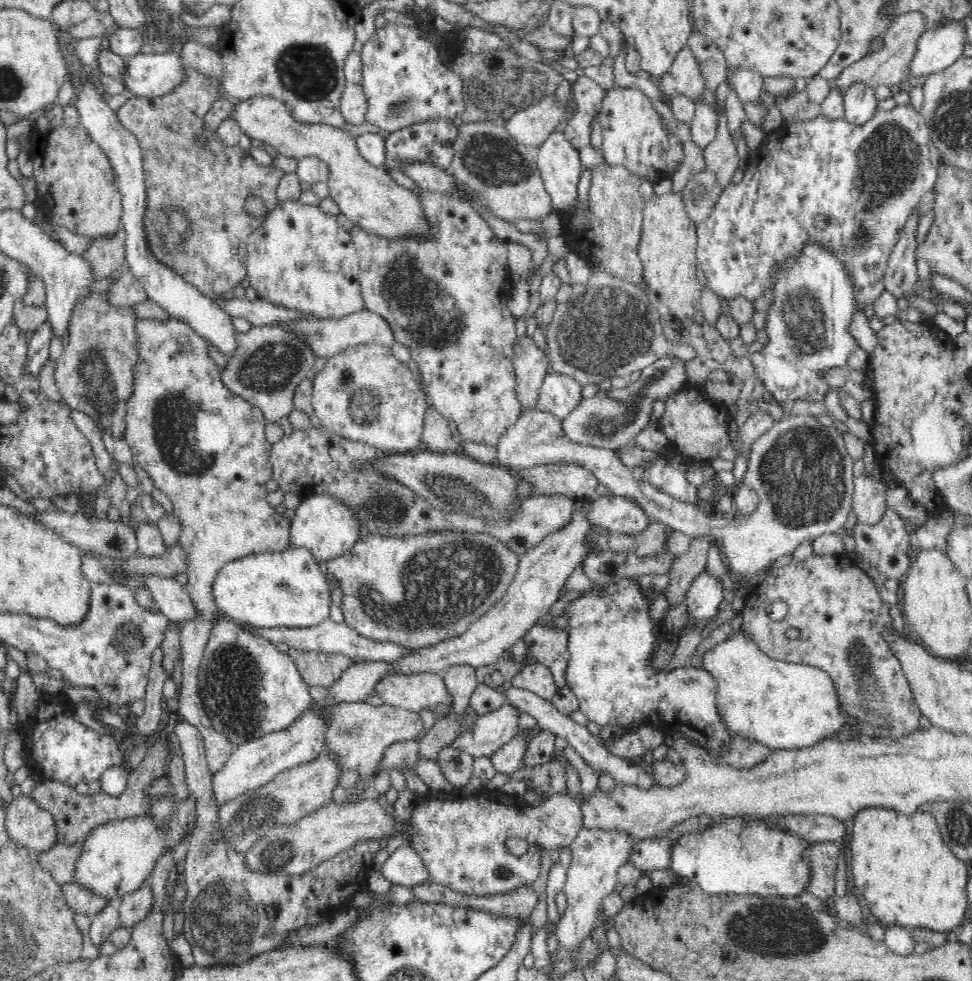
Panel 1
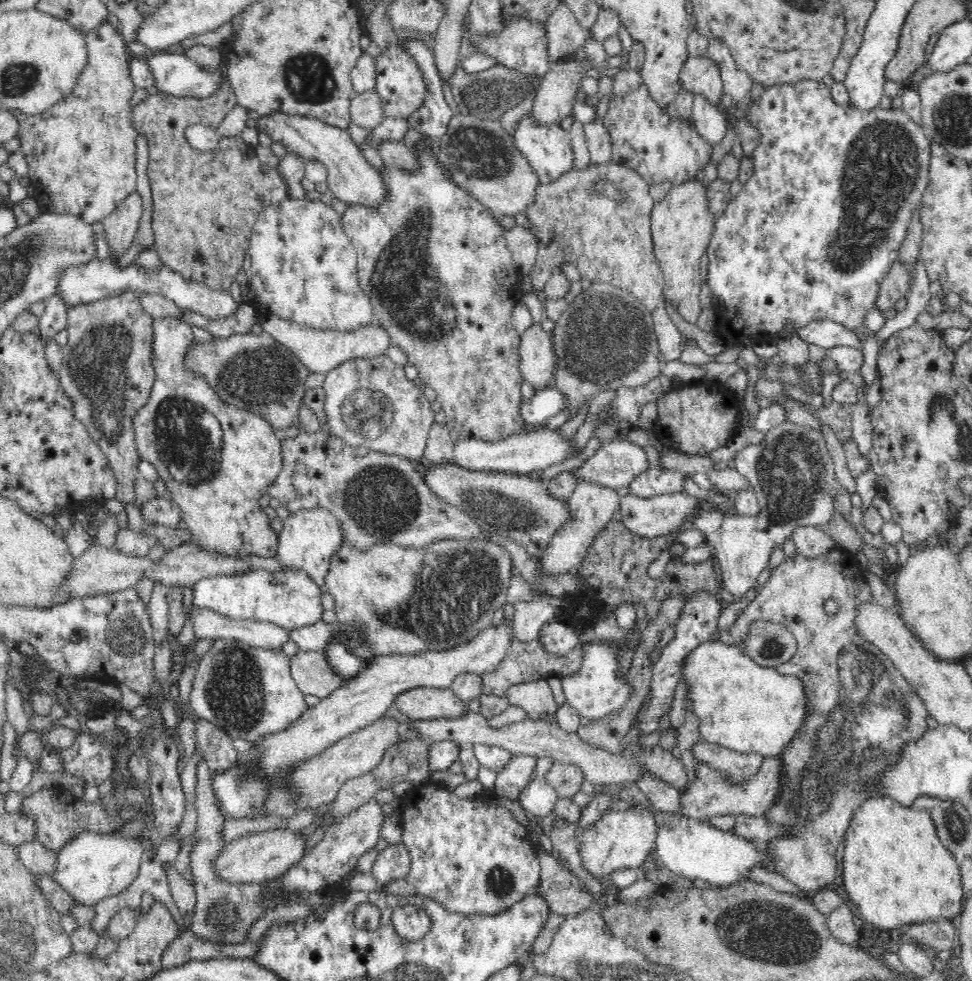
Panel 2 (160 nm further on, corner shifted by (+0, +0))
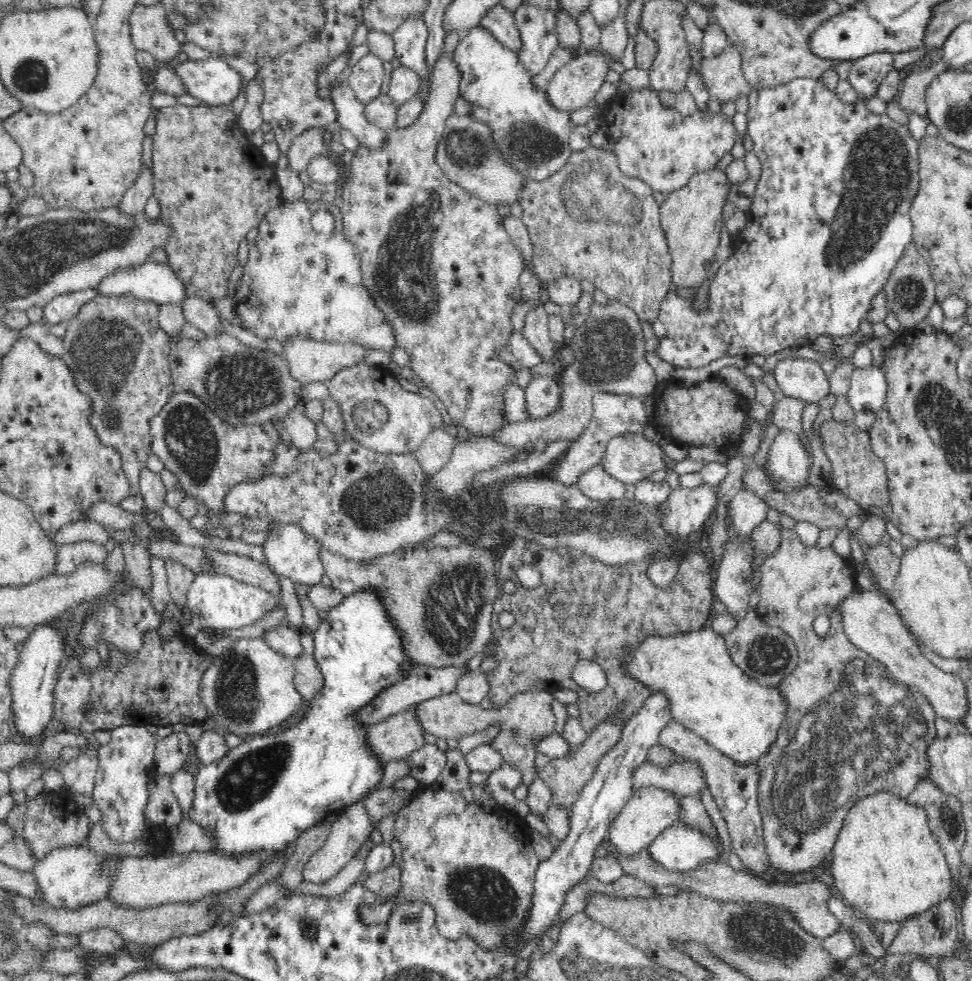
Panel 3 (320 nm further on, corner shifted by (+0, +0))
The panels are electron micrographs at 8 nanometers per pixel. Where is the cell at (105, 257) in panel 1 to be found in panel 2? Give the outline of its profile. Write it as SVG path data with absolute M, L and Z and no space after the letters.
M133 191L122 198L120 204L101 220L103 234L116 257L124 255L130 248L142 215L142 196L138 191Z

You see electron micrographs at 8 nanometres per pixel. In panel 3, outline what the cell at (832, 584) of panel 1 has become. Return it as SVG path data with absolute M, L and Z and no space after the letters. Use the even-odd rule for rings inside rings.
M780 527L781 542L779 548L774 550L770 556L763 560L759 568L760 582L759 594L760 602L757 608L757 614L766 624L773 625L782 629L786 634L792 637L796 650L798 651L799 661L797 668L794 669L788 676L783 678L779 684L780 695L786 701L786 712L784 712L784 720L778 728L776 741L770 746L766 754L756 760L759 770L759 786L758 786L758 805L760 810L760 818L762 819L762 832L764 839L764 847L769 858L769 862L784 874L798 874L798 872L806 872L806 870L814 870L818 868L824 858L832 852L836 838L842 828L843 820L847 816L849 809L858 801L861 795L872 795L877 792L890 792L894 796L907 798L910 792L914 792L914 788L920 782L929 778L932 774L932 765L930 765L930 757L928 757L928 748L930 744L934 744L937 738L937 730L934 725L937 714L931 707L924 695L921 694L914 686L900 683L899 680L891 678L890 672L880 661L870 657L864 651L858 650L844 633L842 628L842 617L840 613L835 612L835 607L842 598L846 598L856 587L854 584L854 574L856 569L848 564L846 558L834 552L831 546L820 548L819 544L811 548L802 544L802 540L798 537L793 528ZM825 614L830 620L830 630L827 639L820 639L812 629L814 620Z

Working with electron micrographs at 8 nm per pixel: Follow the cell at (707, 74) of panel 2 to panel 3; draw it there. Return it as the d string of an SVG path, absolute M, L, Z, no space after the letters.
M730 44L722 53L710 59L704 57L699 67L709 96L721 103L748 95L752 87L742 70L742 47Z

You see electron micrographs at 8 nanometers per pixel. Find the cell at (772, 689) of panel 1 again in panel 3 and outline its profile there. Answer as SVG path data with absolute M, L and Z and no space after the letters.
M713 606L710 607L706 624L699 631L660 636L650 634L620 658L620 669L626 677L642 683L650 689L650 694L662 693L668 699L671 720L676 720L693 734L716 748L721 754L729 756L740 766L755 764L756 760L766 754L776 741L778 728L784 720L786 701L780 695L779 687L766 687L750 679L730 658L726 643L721 635L710 626L716 616Z

